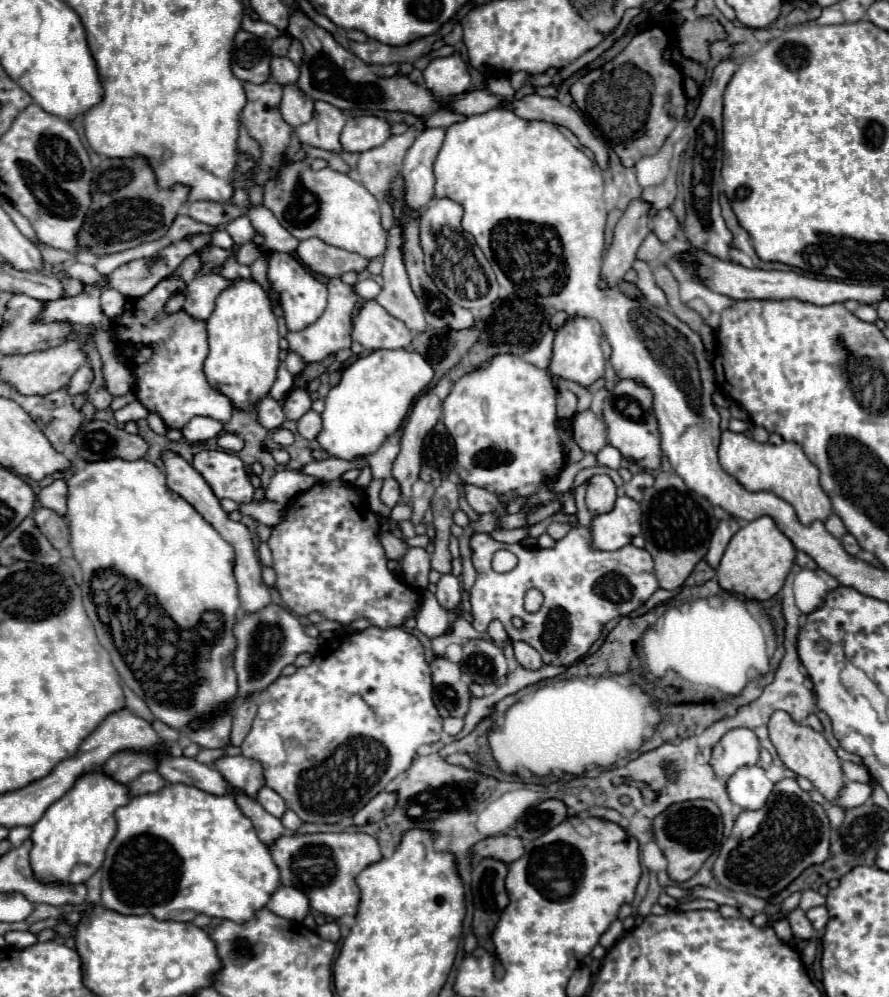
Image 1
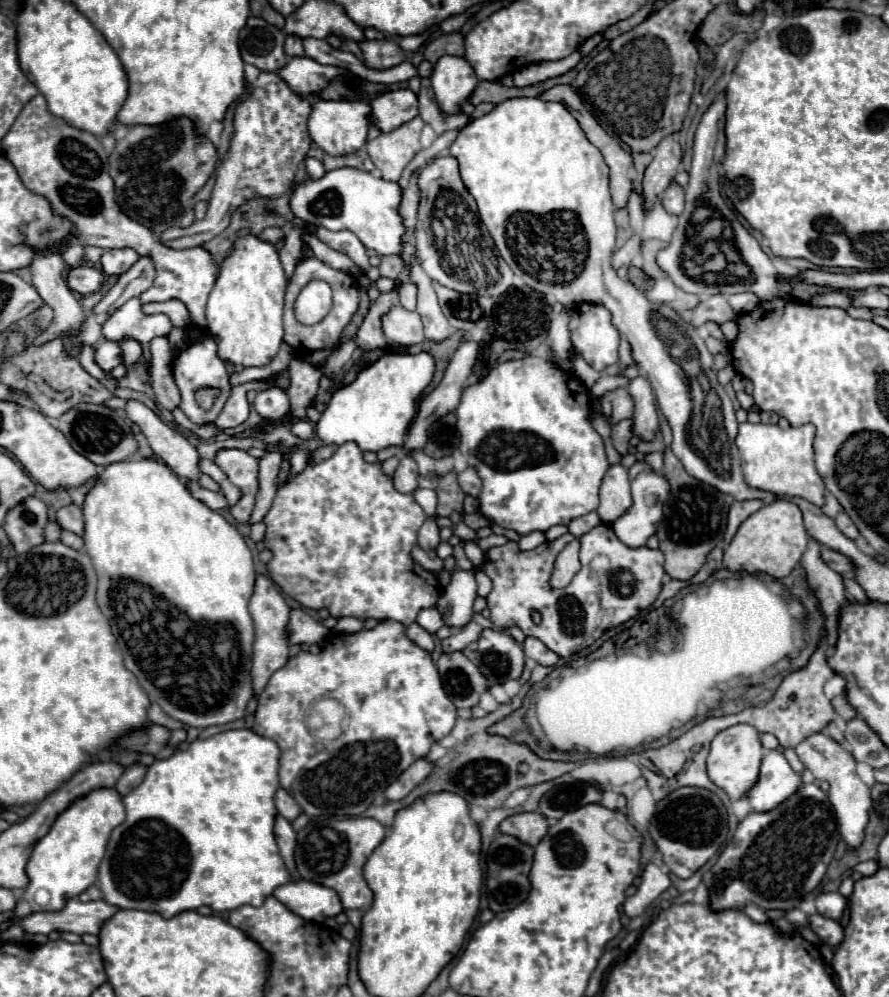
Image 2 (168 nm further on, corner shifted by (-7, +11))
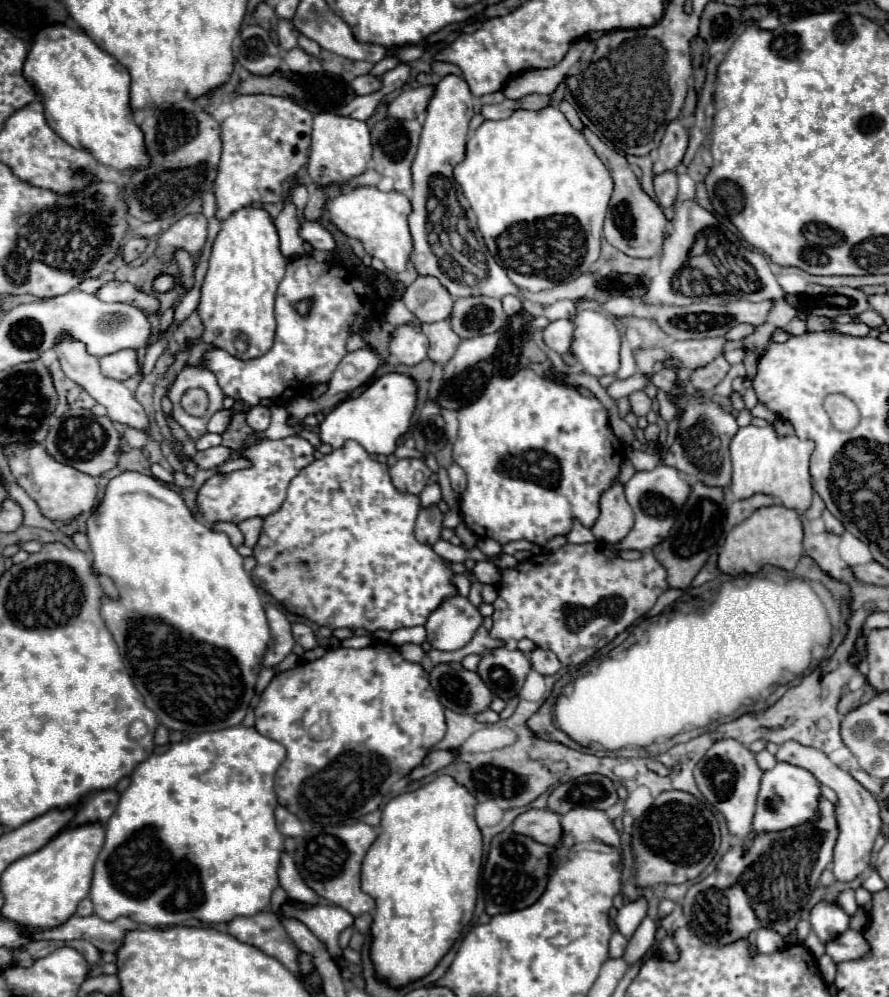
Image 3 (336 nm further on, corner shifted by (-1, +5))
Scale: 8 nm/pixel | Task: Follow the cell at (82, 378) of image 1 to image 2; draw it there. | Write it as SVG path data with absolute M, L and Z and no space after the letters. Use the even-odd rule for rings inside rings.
M103 341L103 343L97 347L95 361L97 361L99 367L103 367L105 371L111 371L113 367L117 367L117 365L123 361L123 359L121 359L121 347L119 347L117 343Z

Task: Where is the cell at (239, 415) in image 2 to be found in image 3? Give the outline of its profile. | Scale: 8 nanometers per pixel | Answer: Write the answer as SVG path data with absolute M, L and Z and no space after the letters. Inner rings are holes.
M221 409L221 411L217 411L211 417L211 421L207 425L207 431L211 431L211 433L225 433L229 429L231 421L233 421L233 413L229 409Z

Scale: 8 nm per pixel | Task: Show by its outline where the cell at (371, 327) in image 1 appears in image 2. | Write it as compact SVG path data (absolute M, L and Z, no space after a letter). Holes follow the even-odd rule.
M401 305L393 307L383 317L383 331L393 347L409 347L425 341L421 317L415 311L407 311Z

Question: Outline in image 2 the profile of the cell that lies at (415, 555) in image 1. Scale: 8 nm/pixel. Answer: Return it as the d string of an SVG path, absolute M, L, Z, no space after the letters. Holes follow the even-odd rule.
M427 517L419 529L419 547L431 551L437 545L439 545L439 527L435 523L435 517Z

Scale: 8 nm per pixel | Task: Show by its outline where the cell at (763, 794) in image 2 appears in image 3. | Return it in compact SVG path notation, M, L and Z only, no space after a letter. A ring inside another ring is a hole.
M777 763L761 777L761 791L757 797L757 811L753 817L755 833L761 831L783 831L817 817L817 779L807 771L791 763Z

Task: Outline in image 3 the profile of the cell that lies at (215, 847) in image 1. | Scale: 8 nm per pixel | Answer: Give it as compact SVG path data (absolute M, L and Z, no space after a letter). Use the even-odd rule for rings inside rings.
M235 725L173 743L169 751L139 763L131 785L121 793L115 813L105 823L105 845L95 861L89 893L95 915L105 921L125 915L139 925L161 927L179 925L191 917L203 923L227 923L233 917L255 915L269 907L271 893L279 887L277 865L283 851L283 837L273 817L277 805L273 777L283 759L285 747L281 743L259 735L253 727ZM183 869L187 903L171 903Z

